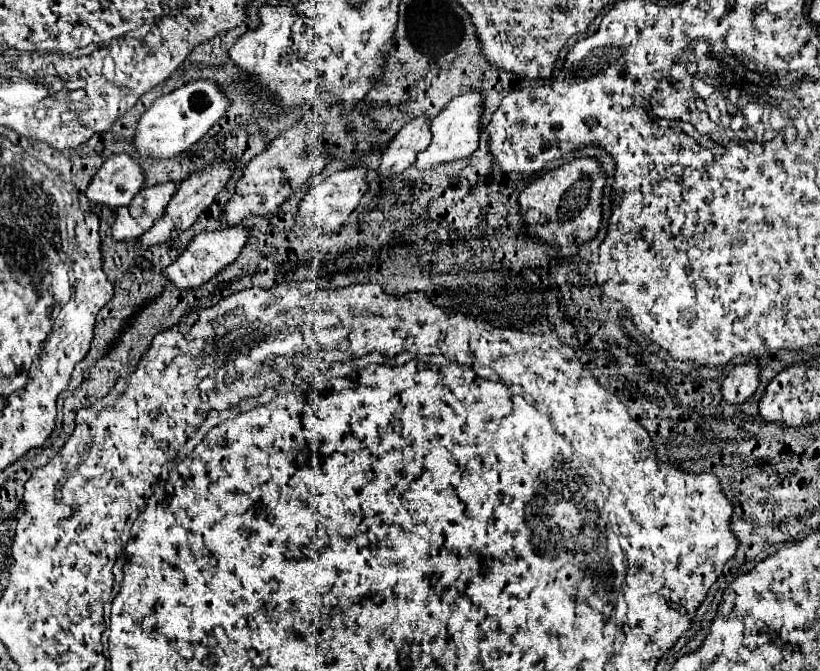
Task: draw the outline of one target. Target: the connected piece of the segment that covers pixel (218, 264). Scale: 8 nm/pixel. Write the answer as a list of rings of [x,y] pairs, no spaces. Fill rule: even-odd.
[[[223,226],[217,230],[203,230],[189,242],[189,246],[179,254],[179,258],[165,268],[165,276],[179,290],[197,288],[203,282],[211,280],[219,270],[223,270],[225,266],[235,262],[235,258],[241,254],[247,240],[249,240],[249,228],[245,228],[245,226]]]

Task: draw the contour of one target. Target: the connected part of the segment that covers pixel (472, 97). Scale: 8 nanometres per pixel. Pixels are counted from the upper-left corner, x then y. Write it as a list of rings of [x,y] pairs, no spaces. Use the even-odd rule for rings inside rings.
[[[469,90],[465,94],[459,94],[457,98],[453,98],[437,118],[433,118],[431,122],[431,132],[433,132],[433,140],[429,144],[427,150],[423,150],[421,154],[417,154],[417,162],[415,166],[419,170],[427,170],[435,164],[441,162],[451,162],[451,160],[459,160],[465,158],[469,154],[473,154],[479,146],[479,136],[483,132],[483,124],[481,124],[481,114],[483,114],[483,94],[479,90]]]

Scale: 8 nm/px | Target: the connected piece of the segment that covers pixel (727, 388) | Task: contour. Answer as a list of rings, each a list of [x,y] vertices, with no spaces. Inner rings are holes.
[[[757,360],[735,364],[723,380],[723,398],[729,404],[745,404],[761,384],[761,370],[763,364]]]

